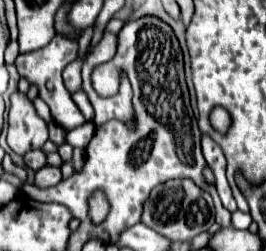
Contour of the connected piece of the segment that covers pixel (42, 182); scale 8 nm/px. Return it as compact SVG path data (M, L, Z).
M43 166L35 174L35 186L39 188L51 188L61 180L61 170L53 166Z

